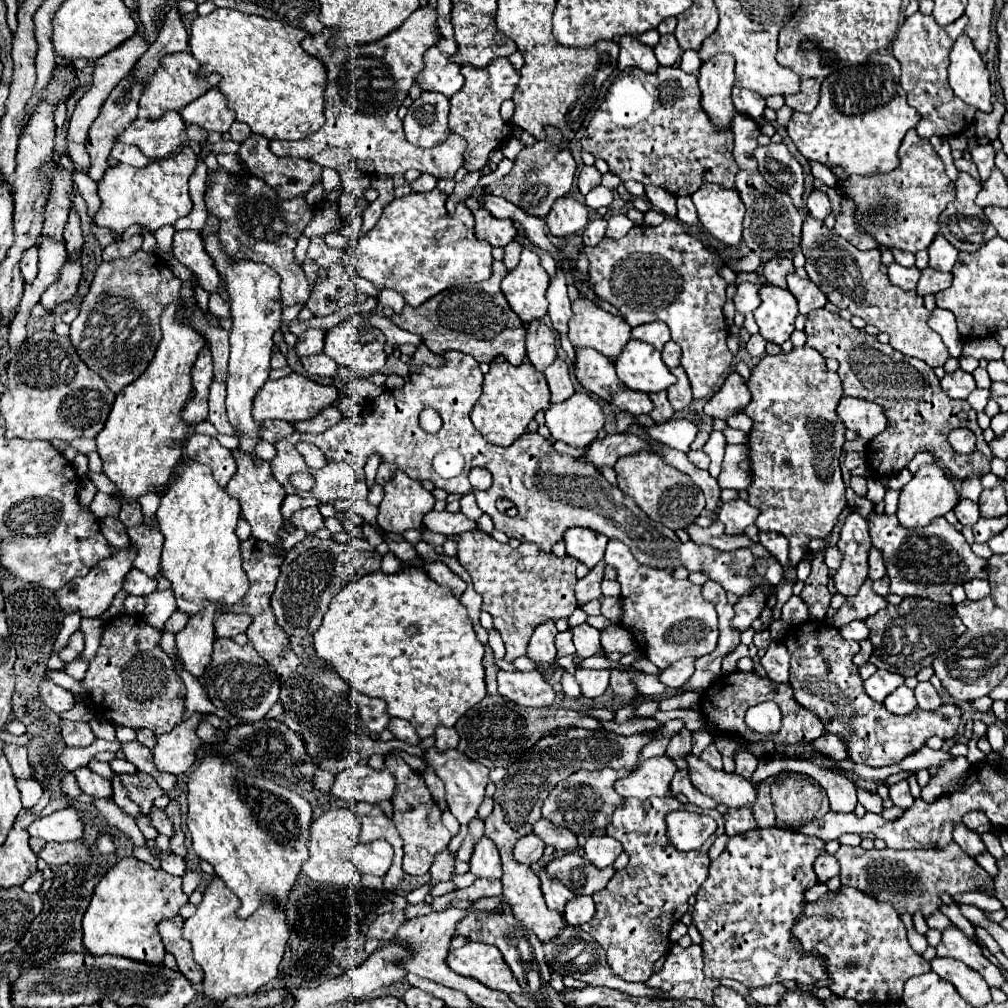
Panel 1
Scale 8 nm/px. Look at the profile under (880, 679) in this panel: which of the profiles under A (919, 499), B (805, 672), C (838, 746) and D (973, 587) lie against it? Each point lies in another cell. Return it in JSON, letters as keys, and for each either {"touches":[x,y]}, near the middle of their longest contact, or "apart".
{"A":"apart","B":{"touches":[868,694]},"C":"apart","D":"apart"}

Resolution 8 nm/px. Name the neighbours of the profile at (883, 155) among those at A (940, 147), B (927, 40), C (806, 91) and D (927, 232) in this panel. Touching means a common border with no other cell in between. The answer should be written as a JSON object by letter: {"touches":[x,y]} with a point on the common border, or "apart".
{"A":"apart","B":{"touches":[904,89]},"C":{"touches":[816,105]},"D":{"touches":[885,172]}}

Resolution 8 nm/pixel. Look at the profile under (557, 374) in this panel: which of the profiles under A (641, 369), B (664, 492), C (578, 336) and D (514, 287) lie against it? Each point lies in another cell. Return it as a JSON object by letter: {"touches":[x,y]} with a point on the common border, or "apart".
{"A":"apart","B":"apart","C":"apart","D":"apart"}

